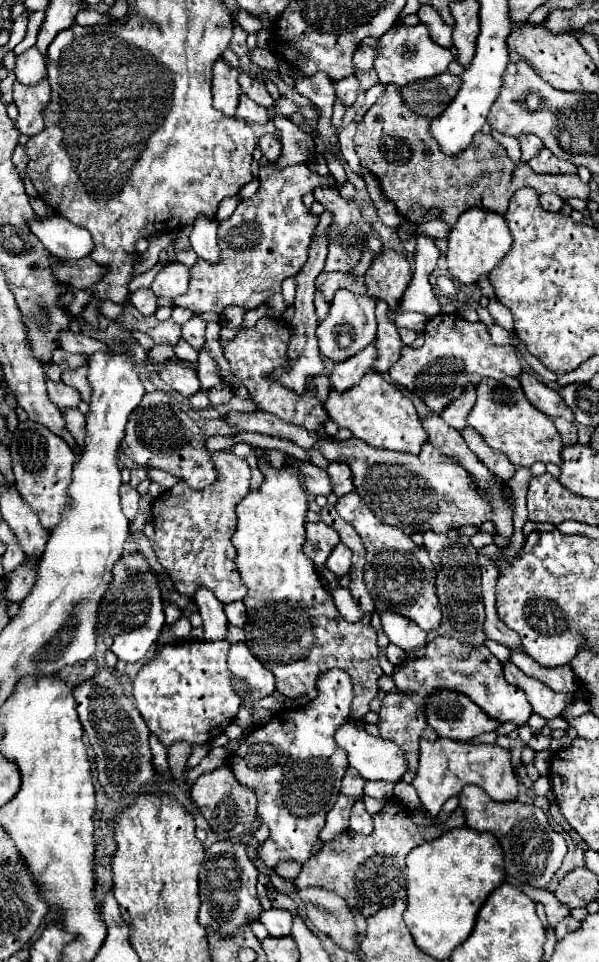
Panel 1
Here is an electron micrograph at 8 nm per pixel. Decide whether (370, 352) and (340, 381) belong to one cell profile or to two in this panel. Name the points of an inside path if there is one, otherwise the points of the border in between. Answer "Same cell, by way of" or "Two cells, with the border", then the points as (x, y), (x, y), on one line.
Same cell, by way of (352, 365)

